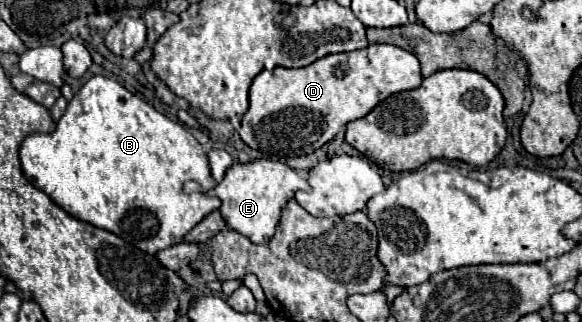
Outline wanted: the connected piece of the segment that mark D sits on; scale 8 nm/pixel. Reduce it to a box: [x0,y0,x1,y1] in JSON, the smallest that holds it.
[239,45,421,159]

